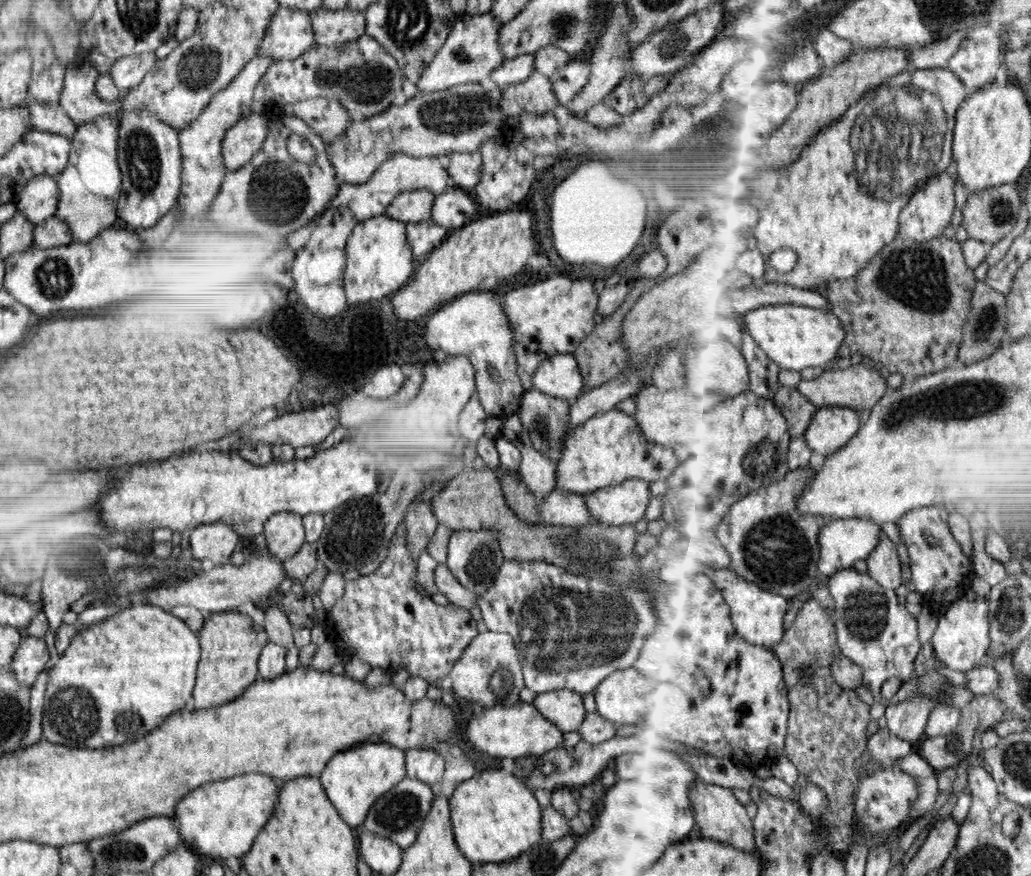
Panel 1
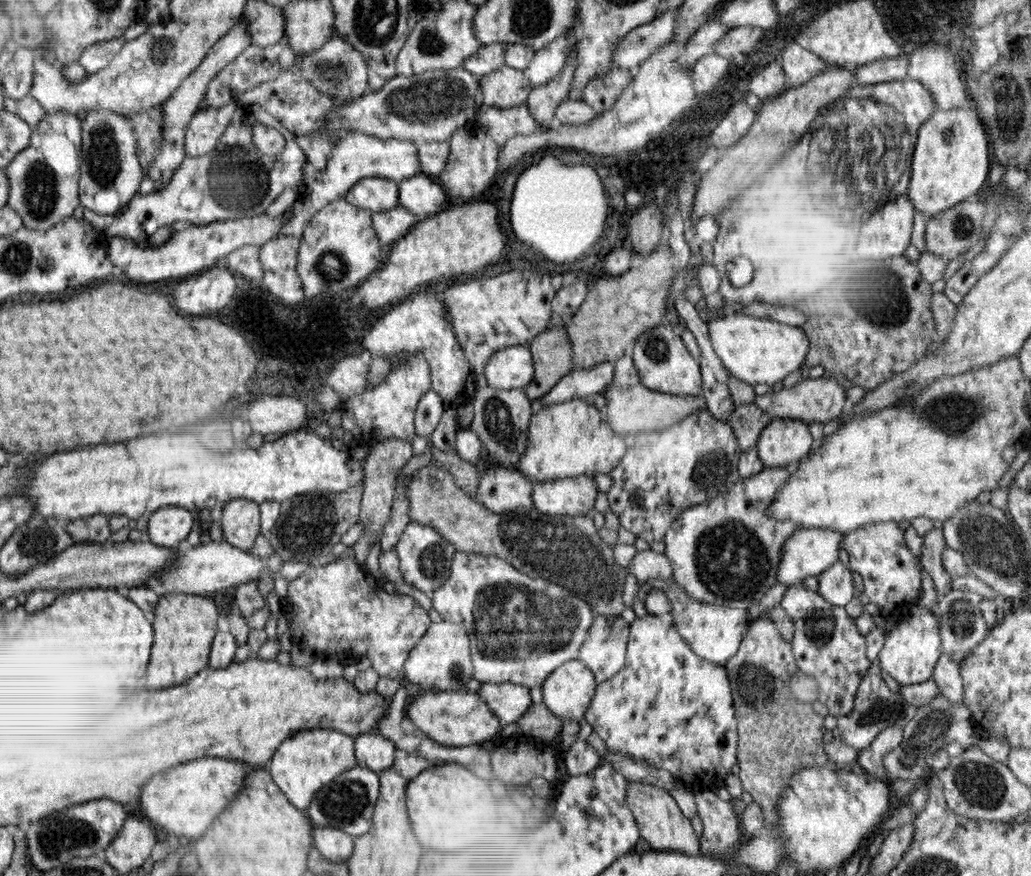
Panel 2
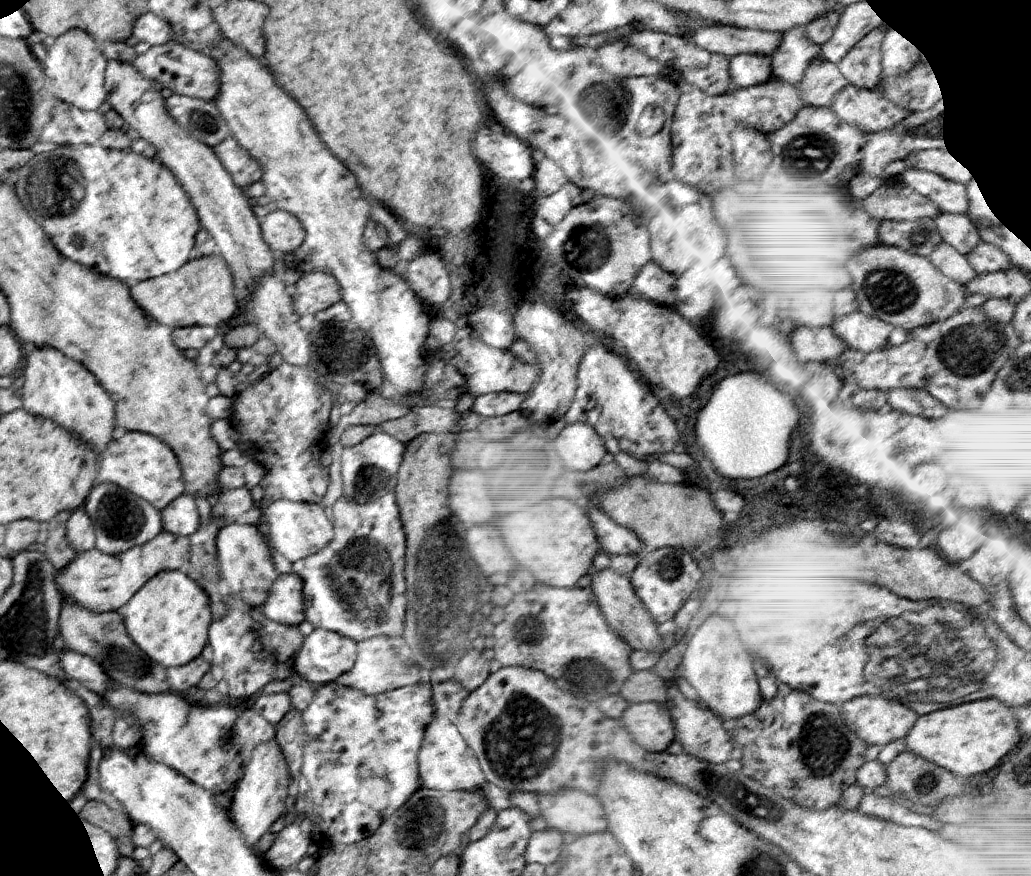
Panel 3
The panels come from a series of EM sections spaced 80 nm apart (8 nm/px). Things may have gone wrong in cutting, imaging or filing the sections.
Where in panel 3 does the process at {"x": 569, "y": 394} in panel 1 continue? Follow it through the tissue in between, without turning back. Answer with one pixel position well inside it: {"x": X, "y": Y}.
{"x": 580, "y": 449}

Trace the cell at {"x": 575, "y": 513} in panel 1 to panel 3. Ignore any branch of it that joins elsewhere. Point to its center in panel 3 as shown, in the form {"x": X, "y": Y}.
{"x": 470, "y": 501}

